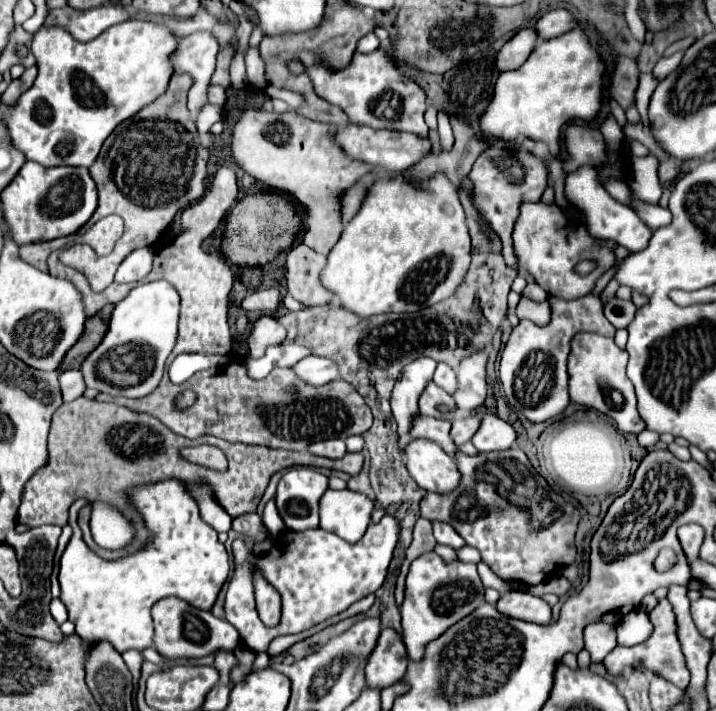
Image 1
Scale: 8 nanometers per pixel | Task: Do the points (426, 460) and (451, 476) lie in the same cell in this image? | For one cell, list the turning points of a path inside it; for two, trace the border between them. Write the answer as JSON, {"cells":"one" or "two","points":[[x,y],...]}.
{"cells":"one","points":[[439,468]]}

